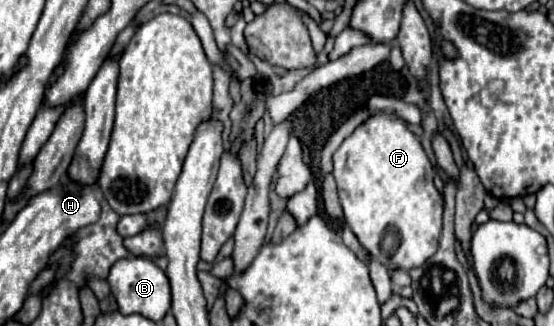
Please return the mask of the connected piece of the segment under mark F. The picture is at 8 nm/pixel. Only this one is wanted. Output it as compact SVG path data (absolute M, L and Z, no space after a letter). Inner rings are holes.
M377 110L363 124L359 124L351 136L333 154L333 176L339 188L339 200L345 212L345 222L351 226L359 242L387 268L419 268L437 252L443 220L443 196L433 186L433 164L427 158L419 138L409 130L409 124L395 112ZM387 230L397 232L397 246L383 248Z

